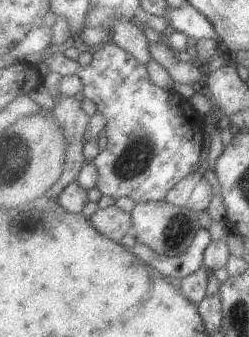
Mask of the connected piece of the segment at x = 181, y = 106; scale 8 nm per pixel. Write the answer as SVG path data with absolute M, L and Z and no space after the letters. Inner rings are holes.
M116 41L106 44L94 54L94 58L88 65L81 65L80 61L72 60L64 55L64 50L46 54L44 59L51 72L60 73L63 77L82 77L85 83L84 95L92 99L106 117L108 124L104 134L108 138L108 147L100 151L94 159L94 163L100 168L101 178L97 187L103 195L109 195L116 199L129 197L138 203L166 200L170 191L183 179L199 171L202 155L206 152L206 115L198 112L188 98L176 92L174 89L164 89L152 81L148 65L142 63L132 52L126 51Z

